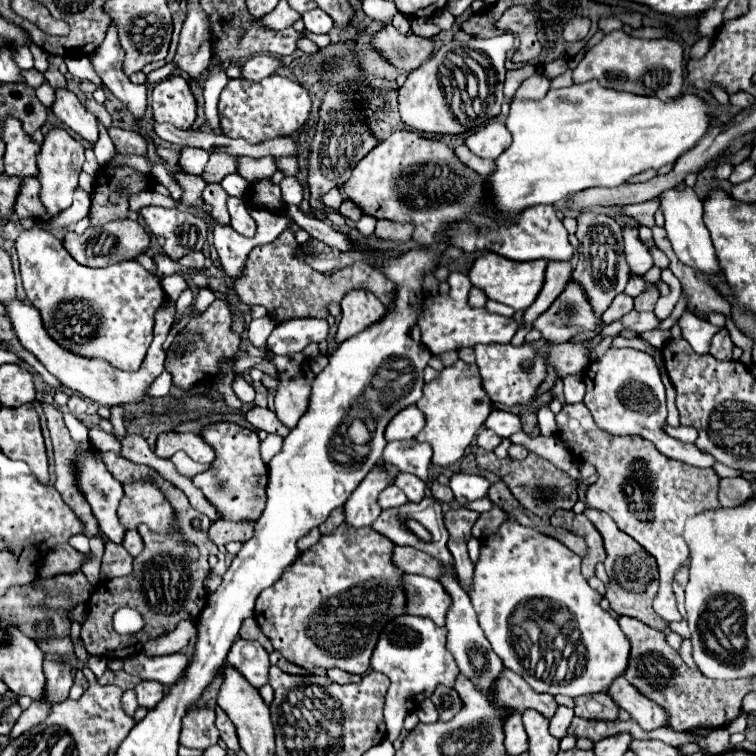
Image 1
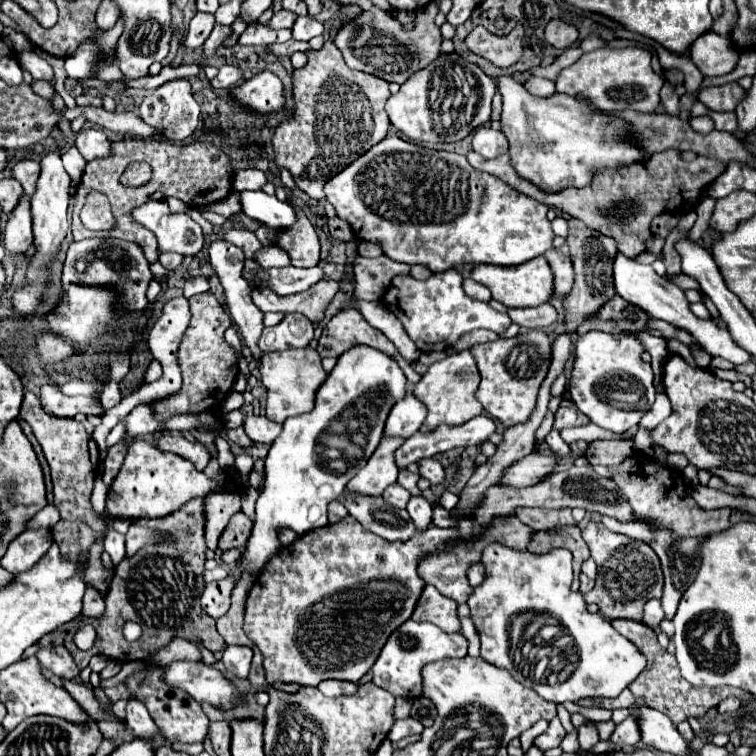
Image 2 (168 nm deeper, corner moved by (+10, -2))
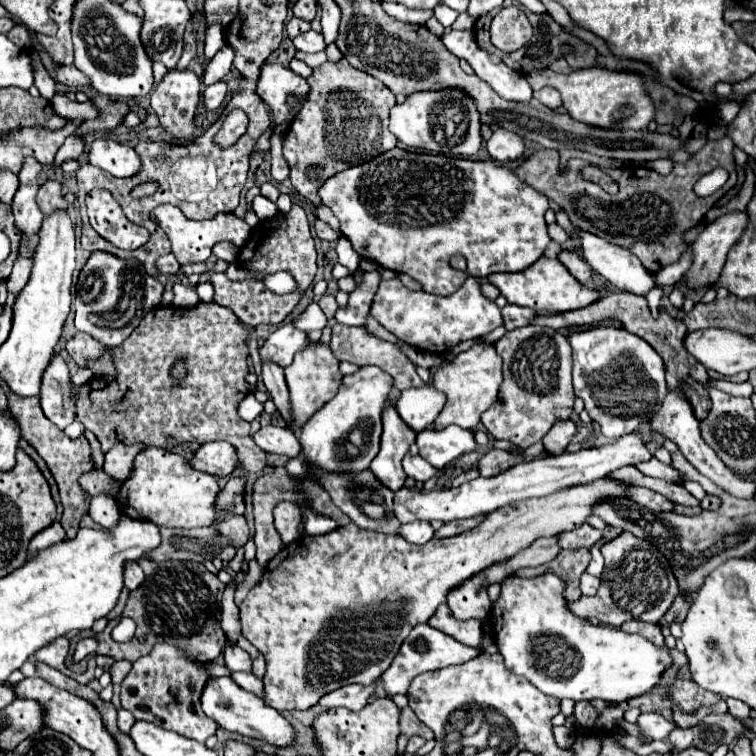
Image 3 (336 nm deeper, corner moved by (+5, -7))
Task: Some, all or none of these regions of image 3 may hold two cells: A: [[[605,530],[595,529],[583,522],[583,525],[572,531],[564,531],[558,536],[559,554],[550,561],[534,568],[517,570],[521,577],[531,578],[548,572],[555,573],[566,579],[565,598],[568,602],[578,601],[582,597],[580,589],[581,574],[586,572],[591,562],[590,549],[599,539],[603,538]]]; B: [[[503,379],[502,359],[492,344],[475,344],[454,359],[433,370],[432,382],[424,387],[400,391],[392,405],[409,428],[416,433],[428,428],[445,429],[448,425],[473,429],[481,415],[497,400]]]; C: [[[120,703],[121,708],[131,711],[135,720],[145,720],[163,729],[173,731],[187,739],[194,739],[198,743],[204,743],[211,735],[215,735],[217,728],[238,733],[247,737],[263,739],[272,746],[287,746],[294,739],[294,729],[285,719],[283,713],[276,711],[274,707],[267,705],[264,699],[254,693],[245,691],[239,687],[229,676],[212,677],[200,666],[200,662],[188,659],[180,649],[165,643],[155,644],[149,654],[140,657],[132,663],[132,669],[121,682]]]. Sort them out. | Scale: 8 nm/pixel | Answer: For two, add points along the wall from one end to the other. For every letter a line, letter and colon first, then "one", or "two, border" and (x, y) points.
A: two, border (560, 549), (573, 549), (584, 546), (589, 550)
B: two, border (431, 383), (445, 398), (441, 410), (431, 425), (432, 427)
C: two, border (211, 677), (203, 684), (198, 698), (202, 710), (220, 726)

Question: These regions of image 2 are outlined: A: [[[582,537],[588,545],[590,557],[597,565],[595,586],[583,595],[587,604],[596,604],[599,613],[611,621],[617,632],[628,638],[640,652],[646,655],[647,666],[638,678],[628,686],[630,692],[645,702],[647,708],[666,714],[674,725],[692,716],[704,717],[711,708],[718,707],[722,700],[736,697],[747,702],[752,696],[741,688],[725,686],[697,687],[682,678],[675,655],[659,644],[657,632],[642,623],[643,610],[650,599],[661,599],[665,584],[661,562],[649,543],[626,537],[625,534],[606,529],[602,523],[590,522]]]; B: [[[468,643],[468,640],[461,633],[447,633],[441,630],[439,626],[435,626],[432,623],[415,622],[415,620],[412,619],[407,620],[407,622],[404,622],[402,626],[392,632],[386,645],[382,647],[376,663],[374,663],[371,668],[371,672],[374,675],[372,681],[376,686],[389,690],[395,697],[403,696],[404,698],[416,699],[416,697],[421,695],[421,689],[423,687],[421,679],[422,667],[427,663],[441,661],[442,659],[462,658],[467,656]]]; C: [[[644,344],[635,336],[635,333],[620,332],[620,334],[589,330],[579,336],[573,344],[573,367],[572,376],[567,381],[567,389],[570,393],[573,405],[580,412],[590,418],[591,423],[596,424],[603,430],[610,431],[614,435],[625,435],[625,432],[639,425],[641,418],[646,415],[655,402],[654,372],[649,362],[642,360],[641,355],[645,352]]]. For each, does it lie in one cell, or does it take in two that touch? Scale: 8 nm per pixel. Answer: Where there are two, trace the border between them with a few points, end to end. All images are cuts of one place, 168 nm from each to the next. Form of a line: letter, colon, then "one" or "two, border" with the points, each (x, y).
A: two, border (610, 620), (625, 617), (641, 621)
B: one
C: one

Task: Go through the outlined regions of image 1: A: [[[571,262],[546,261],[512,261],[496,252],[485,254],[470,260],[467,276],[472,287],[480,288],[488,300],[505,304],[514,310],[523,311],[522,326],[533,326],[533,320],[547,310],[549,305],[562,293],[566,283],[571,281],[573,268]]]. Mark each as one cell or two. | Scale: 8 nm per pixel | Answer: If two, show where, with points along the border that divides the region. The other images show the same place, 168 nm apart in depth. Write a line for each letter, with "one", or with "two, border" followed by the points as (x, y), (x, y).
A: two, border (548, 261), (544, 269), (542, 287), (531, 303), (522, 310)

